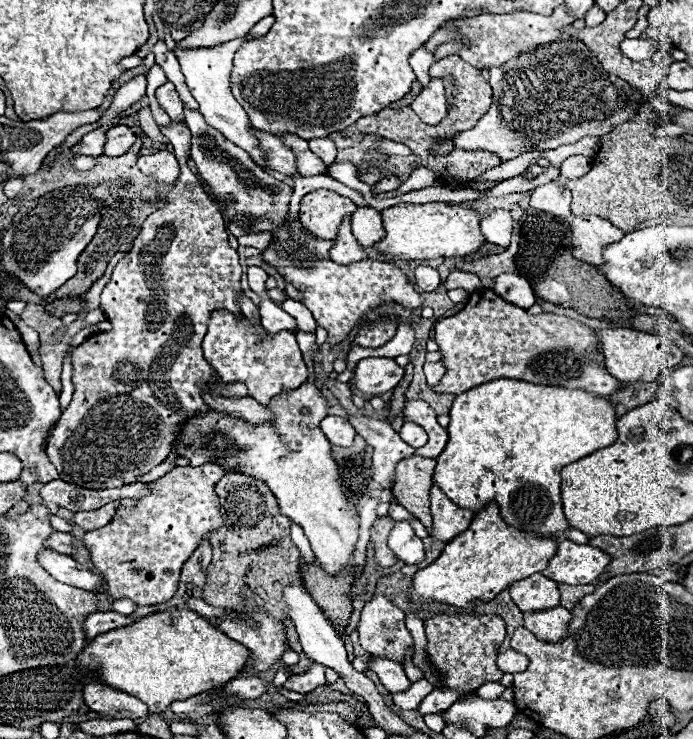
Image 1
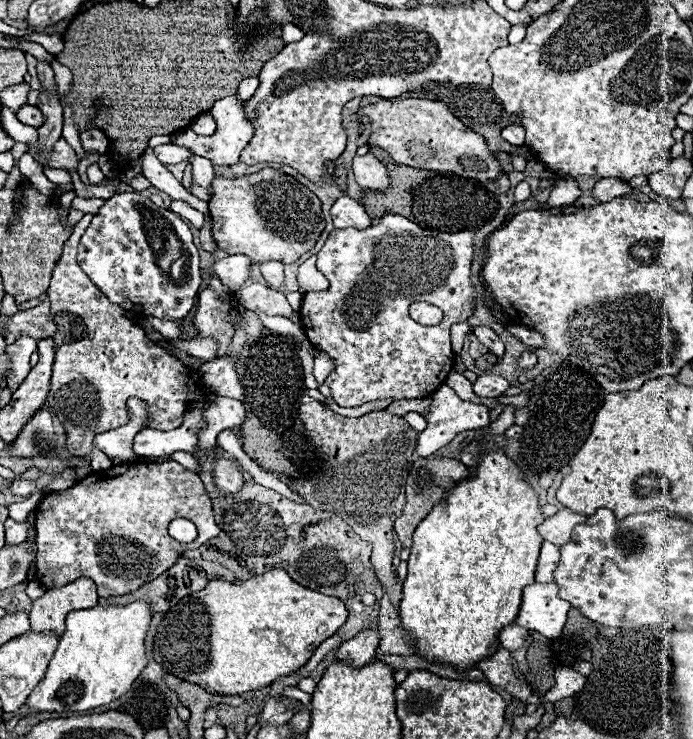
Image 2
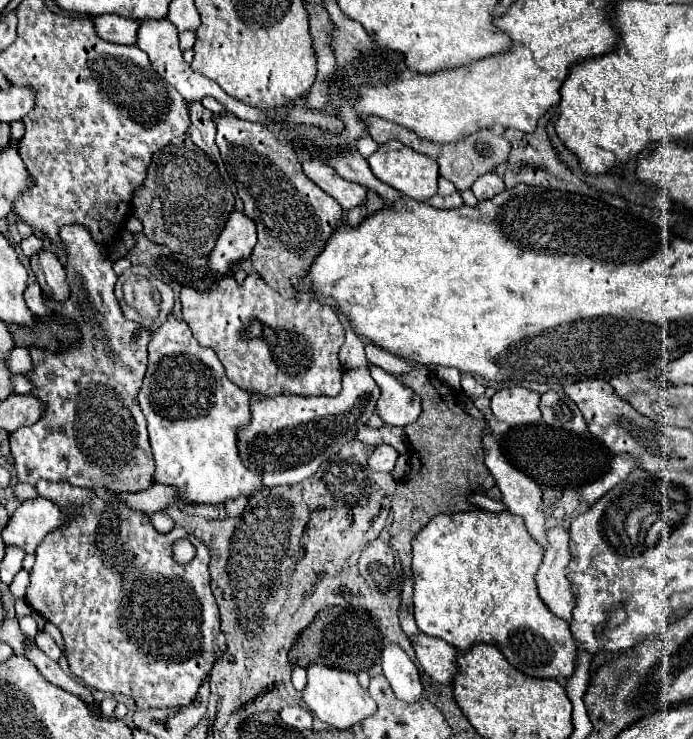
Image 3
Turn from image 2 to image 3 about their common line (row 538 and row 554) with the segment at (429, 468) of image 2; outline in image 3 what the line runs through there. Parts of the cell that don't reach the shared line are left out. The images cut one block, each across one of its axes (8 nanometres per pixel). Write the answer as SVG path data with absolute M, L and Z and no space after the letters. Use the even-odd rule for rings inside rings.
M426 366L416 368L400 378L422 398L422 416L408 424L406 436L410 442L410 472L398 482L392 498L394 522L390 526L390 544L398 552L404 572L410 572L412 544L410 540L418 534L436 514L452 514L474 510L476 506L466 500L472 492L484 492L496 482L490 470L484 466L482 438L490 432L486 420L476 420L464 414L456 402L456 394L450 386L442 386Z

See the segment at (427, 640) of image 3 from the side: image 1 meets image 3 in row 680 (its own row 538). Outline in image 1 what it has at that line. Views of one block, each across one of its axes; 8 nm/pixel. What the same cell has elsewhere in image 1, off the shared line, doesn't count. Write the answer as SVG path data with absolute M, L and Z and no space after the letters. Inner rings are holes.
M432 485L430 488L430 496L432 496L432 518L434 518L432 536L436 540L448 542L470 526L470 522L474 518L472 510L464 510L464 508L452 504L452 500L448 500L444 496L444 492L440 492L436 485Z

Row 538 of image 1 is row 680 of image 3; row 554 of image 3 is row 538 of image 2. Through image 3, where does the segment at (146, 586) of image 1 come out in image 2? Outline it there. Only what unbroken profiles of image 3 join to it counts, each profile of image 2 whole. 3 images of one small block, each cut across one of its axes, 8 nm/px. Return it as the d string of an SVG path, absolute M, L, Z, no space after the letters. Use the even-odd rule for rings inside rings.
M178 462L162 464L124 464L108 470L90 472L74 486L58 492L48 492L36 508L36 580L46 588L62 588L64 584L88 576L98 584L102 598L130 594L154 578L162 576L174 566L186 550L198 548L200 544L214 538L220 528L212 516L212 498L204 490L204 484L196 472L182 468ZM174 518L188 518L198 528L198 538L180 544L168 536L168 524Z

